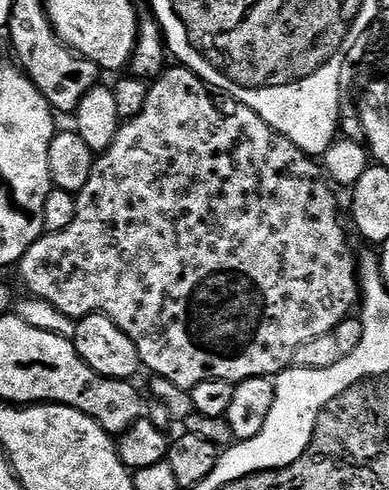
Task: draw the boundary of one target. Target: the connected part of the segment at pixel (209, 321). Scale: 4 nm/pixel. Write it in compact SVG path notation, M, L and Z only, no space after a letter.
M179 64L173 65L173 67L173 70L172 67L165 69L164 73L149 85L146 104L142 104L142 112L138 112L138 116L127 119L121 125L120 131L114 136L114 142L110 144L110 148L106 148L103 154L93 161L90 180L86 180L86 188L82 188L79 194L76 195L76 211L70 220L70 224L66 228L62 228L62 232L45 233L21 256L18 263L20 282L28 289L25 291L31 297L41 302L54 304L54 308L58 308L58 312L62 312L66 317L73 320L84 318L87 314L105 314L119 330L130 338L134 348L138 350L141 367L145 371L149 370L149 375L165 378L171 384L176 384L180 389L190 392L198 383L206 380L226 380L235 384L244 382L248 378L272 378L279 374L281 370L289 369L294 352L298 352L298 348L302 348L302 344L331 334L342 319L349 317L351 310L348 309L352 305L355 307L358 302L358 258L355 253L352 255L352 246L348 243L348 234L344 231L343 224L340 223L340 210L336 207L335 196L332 195L333 187L330 185L323 169L318 165L317 159L313 155L303 154L289 138L282 136L274 128L270 128L270 124L266 124L266 120L262 120L262 116L258 116L258 112L246 108L246 104L242 104L236 98L229 98L226 94L214 92L212 87L202 81L193 70L188 70L185 66Z

